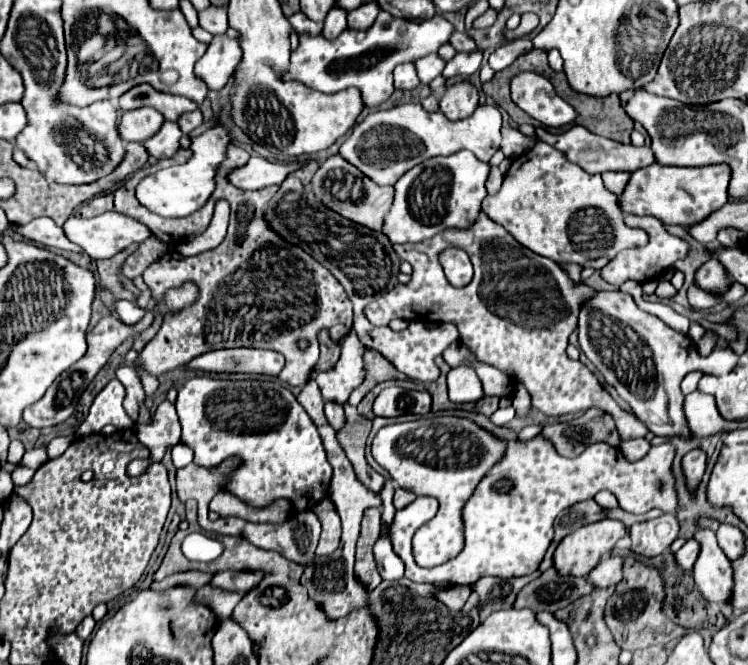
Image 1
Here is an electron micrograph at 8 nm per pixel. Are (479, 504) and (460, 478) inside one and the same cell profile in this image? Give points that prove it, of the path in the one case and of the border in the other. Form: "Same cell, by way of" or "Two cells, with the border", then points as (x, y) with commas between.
Two cells, with the border (458, 555), (465, 547), (465, 506), (469, 503), (480, 481), (483, 481), (485, 476), (492, 470), (492, 467), (495, 467), (504, 458), (507, 449)

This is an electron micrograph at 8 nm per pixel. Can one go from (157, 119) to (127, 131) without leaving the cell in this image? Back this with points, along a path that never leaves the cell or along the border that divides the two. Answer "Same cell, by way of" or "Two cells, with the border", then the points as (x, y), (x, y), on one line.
Same cell, by way of (146, 127)

